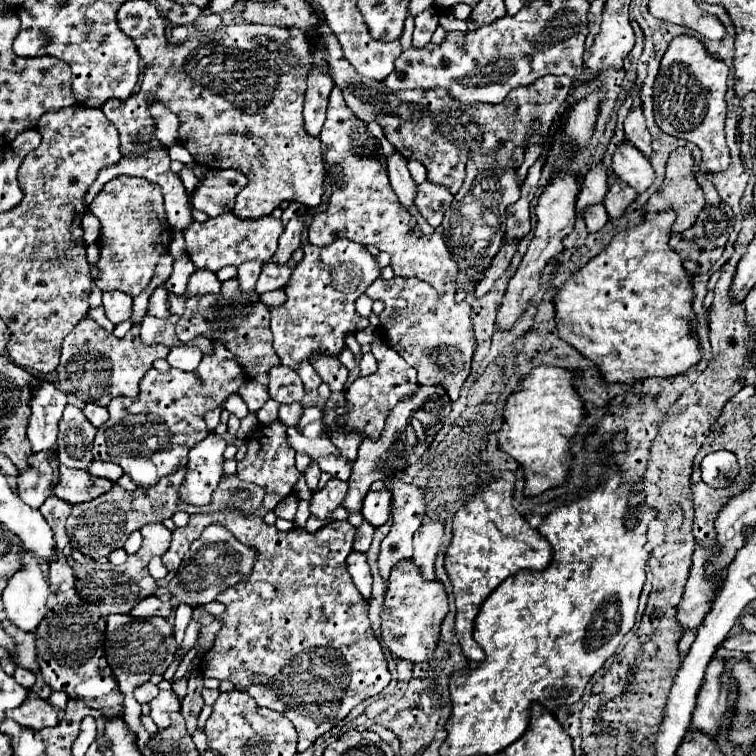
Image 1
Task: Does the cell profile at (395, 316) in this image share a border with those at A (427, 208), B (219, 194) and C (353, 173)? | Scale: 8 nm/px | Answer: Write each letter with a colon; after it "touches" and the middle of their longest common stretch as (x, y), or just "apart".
A: apart
B: apart
C: touches (425, 282)

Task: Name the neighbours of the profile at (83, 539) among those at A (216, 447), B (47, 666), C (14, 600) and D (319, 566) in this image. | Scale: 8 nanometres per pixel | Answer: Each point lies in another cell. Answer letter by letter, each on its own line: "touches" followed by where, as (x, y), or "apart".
A: touches (190, 502)
B: touches (65, 527)
C: apart
D: touches (206, 512)

